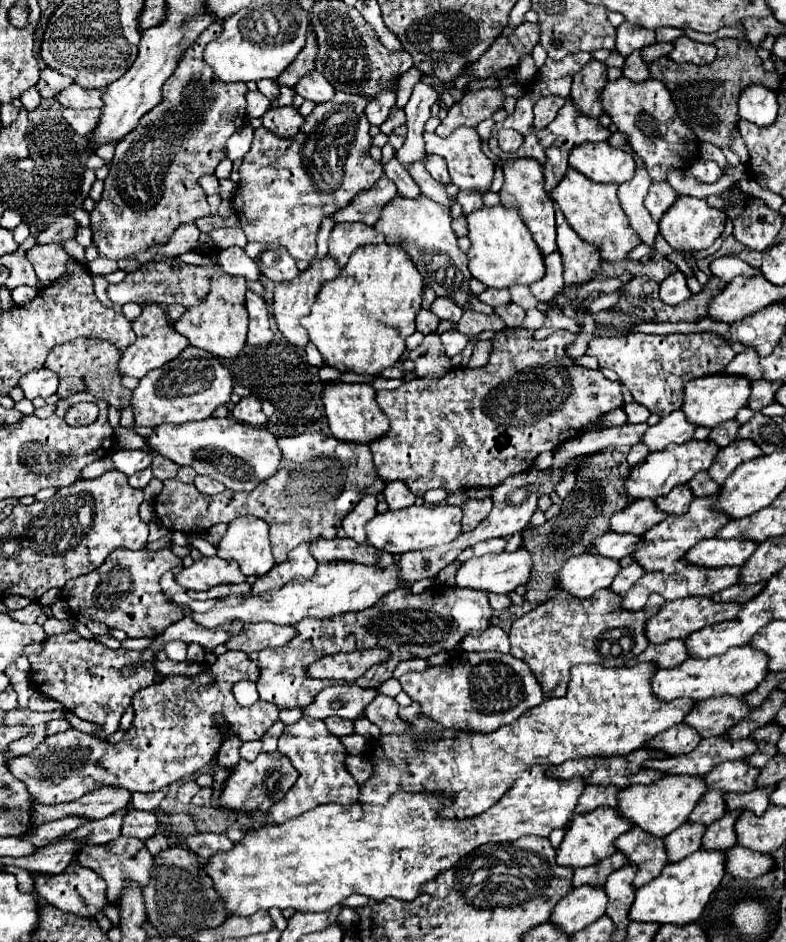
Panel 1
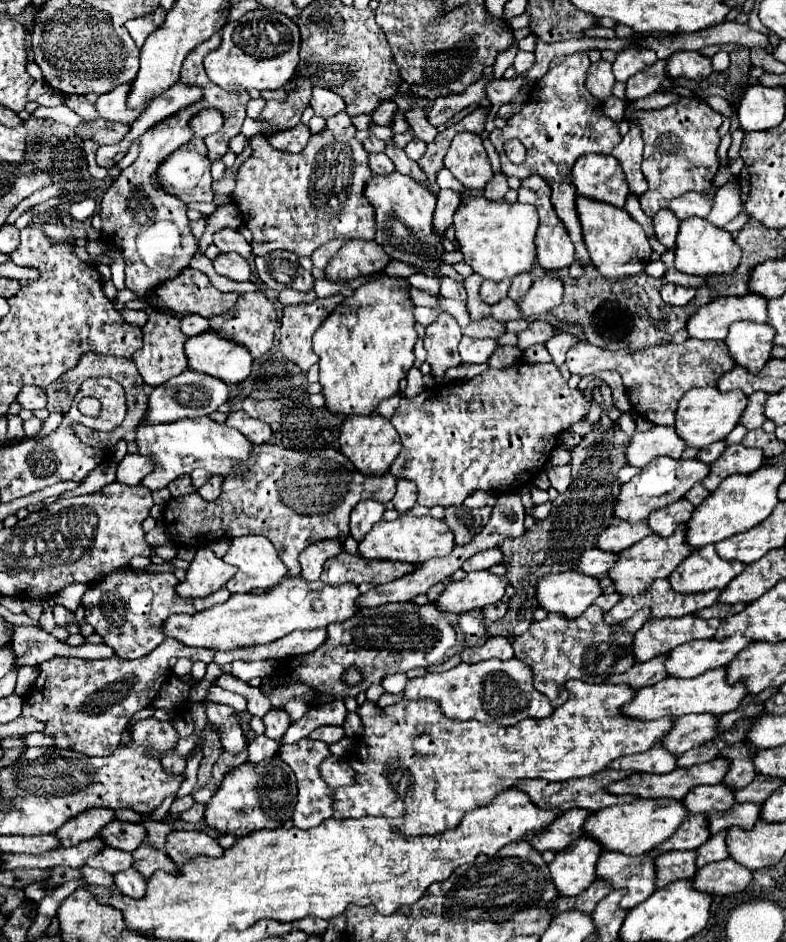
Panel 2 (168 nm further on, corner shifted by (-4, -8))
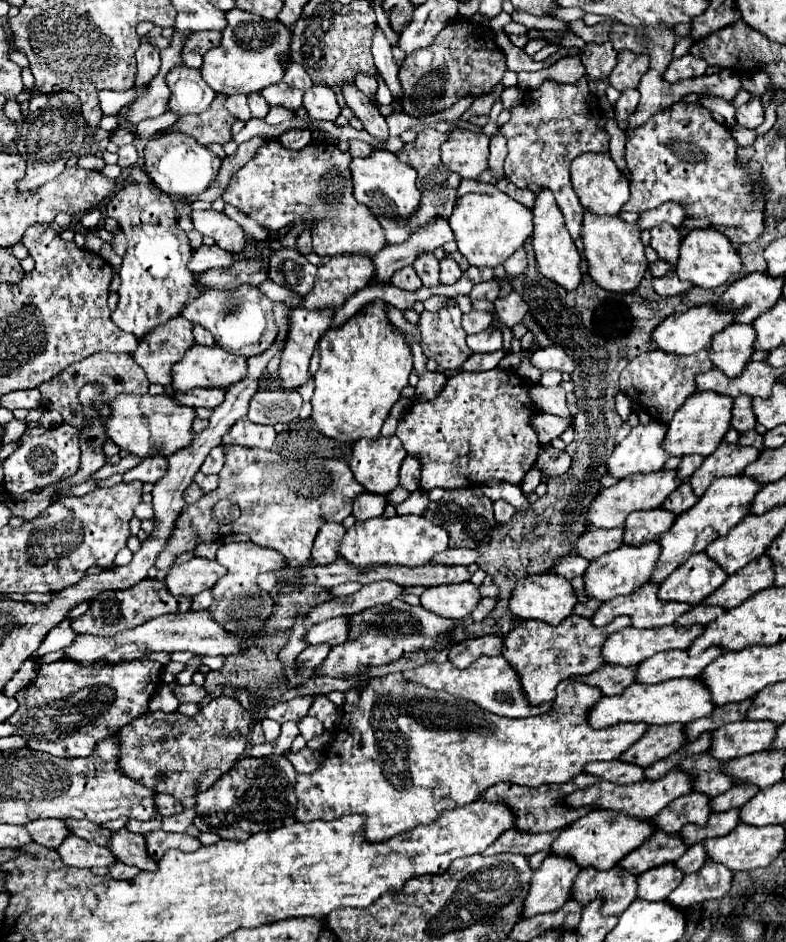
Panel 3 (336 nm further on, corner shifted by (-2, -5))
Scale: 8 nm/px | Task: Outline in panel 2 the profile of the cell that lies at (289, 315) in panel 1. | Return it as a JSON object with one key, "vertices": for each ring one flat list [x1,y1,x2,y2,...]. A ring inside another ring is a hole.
{"vertices":[[333,294,327,298,315,298,311,304,283,308,279,348,287,360,295,362,305,372,317,364,317,354,311,348,311,336,325,316,329,316,329,312,341,304,341,300,341,294]]}

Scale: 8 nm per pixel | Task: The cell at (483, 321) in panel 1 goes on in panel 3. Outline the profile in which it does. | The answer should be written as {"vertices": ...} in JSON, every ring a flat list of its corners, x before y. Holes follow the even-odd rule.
{"vertices":[[473,309,471,313,463,315,461,325,463,325,463,329,465,329,465,333,467,333,467,335,473,335,473,333,479,333,479,331,487,329,487,325,491,325,491,321,493,321,491,313,475,311,475,309]]}

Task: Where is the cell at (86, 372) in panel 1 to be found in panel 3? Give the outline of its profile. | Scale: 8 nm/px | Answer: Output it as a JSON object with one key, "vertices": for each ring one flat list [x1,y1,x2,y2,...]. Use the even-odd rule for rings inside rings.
{"vertices":[[93,353,87,359,69,365,63,373,59,373,59,377,53,377,51,381,43,383,39,387,41,391,41,407,43,409,55,409,63,415,63,421,79,427,85,423,85,411,83,405,77,399,77,393,83,385,87,383,99,383,103,385,103,393,105,395,119,395,119,393,135,393,135,395,145,395,149,381,147,375,143,373,143,369,139,369,139,365,135,365,133,357,129,353]]}

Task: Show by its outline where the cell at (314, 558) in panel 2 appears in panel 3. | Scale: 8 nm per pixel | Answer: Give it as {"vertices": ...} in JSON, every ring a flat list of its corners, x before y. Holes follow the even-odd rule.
{"vertices":[[325,523,317,537,315,537,315,545,311,551,311,559,317,565,327,565,331,561,337,559,337,545,345,535,345,527,343,523]]}

